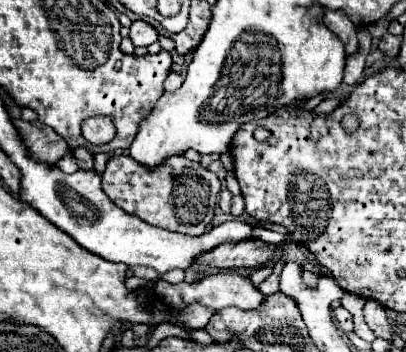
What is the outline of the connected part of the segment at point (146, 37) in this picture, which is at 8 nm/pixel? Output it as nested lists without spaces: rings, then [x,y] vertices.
[[[136,20],[130,26],[130,40],[134,46],[150,46],[152,42],[158,40],[158,32],[152,24],[144,20]]]

